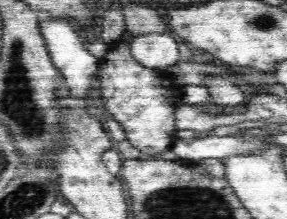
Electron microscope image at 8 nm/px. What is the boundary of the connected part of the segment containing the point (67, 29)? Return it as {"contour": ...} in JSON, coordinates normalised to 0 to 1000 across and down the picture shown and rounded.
{"contour":[[[195,82],[181,100],[139,110],[139,146],[160,196],[164,233],[188,306],[209,324],[223,356],[223,393],[237,402],[244,438],[258,447],[307,447],[307,411],[321,402],[321,374],[341,338],[348,269],[321,251],[303,224],[303,201],[268,164],[265,128],[251,123],[237,82]]]}

